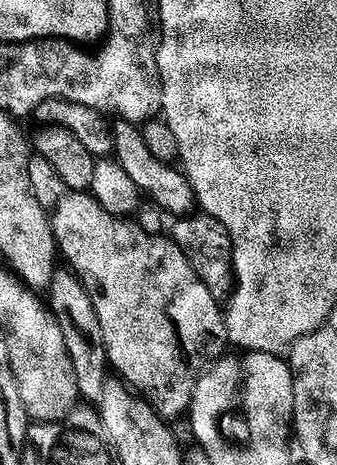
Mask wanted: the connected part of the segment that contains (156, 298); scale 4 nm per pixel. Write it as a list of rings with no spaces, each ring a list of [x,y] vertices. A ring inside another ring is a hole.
[[[38,154],[32,155],[30,159],[28,159],[27,165],[29,166],[29,186],[31,187],[31,192],[37,198],[37,202],[43,209],[49,213],[51,229],[53,230],[53,238],[55,239],[58,255],[61,257],[62,263],[64,260],[64,262],[67,263],[64,265],[78,276],[84,292],[89,294],[89,298],[93,302],[93,310],[97,314],[97,322],[101,326],[101,338],[105,342],[107,363],[113,369],[114,375],[118,377],[122,383],[126,384],[128,388],[138,393],[142,399],[146,400],[160,416],[172,418],[171,416],[179,416],[182,412],[184,415],[191,407],[191,395],[195,389],[195,381],[198,380],[216,360],[220,359],[225,352],[223,344],[225,345],[225,341],[227,340],[227,326],[220,303],[209,294],[209,290],[205,290],[205,286],[197,278],[197,274],[191,268],[191,264],[185,258],[185,254],[175,245],[174,240],[170,238],[156,238],[145,234],[139,227],[132,223],[130,219],[109,214],[90,194],[74,192],[72,188],[65,186],[65,182],[61,182],[61,178],[57,178],[57,172],[53,170],[53,166],[49,166],[49,162],[45,162],[45,158],[41,158]]]

